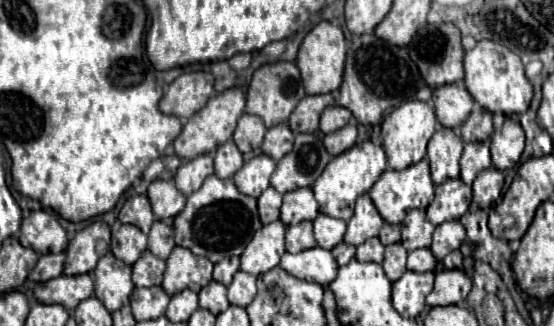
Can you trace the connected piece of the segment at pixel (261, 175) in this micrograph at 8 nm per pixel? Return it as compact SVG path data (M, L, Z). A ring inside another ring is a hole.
M262 154L262 156L256 156L250 162L246 162L236 172L234 182L242 194L258 198L270 186L270 176L274 174L274 170L276 170L276 160Z

